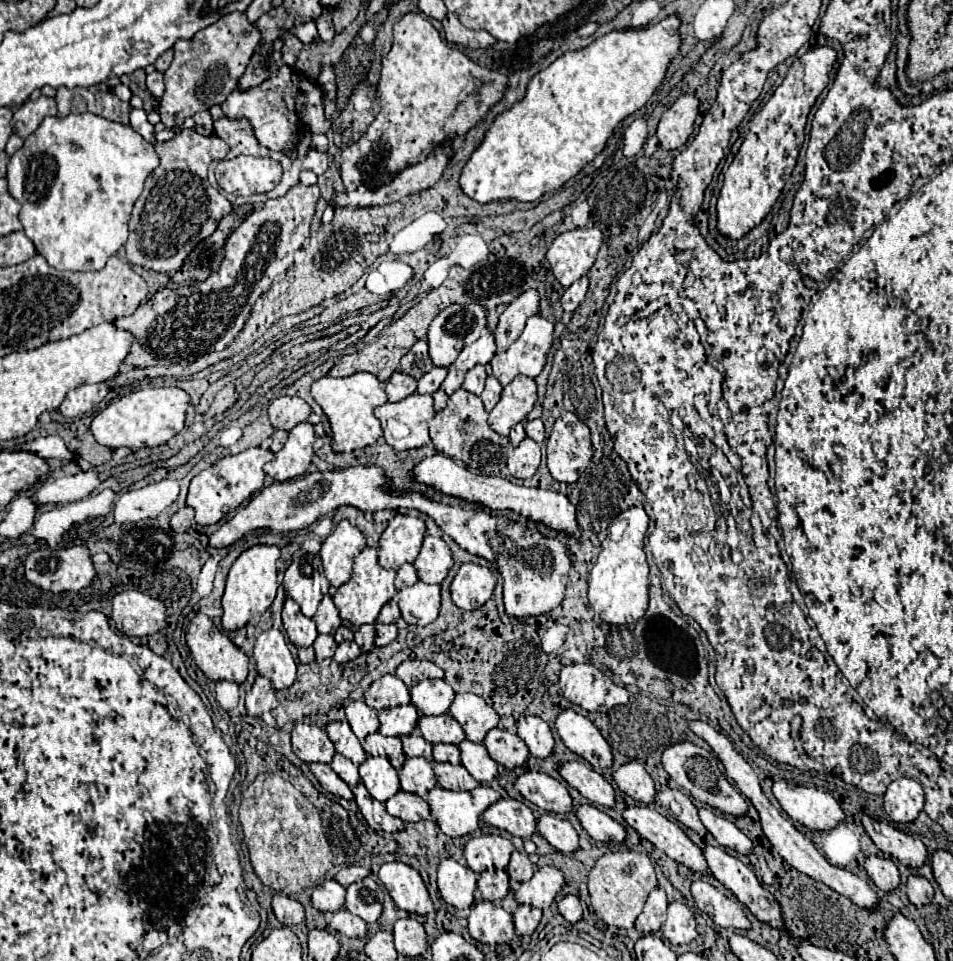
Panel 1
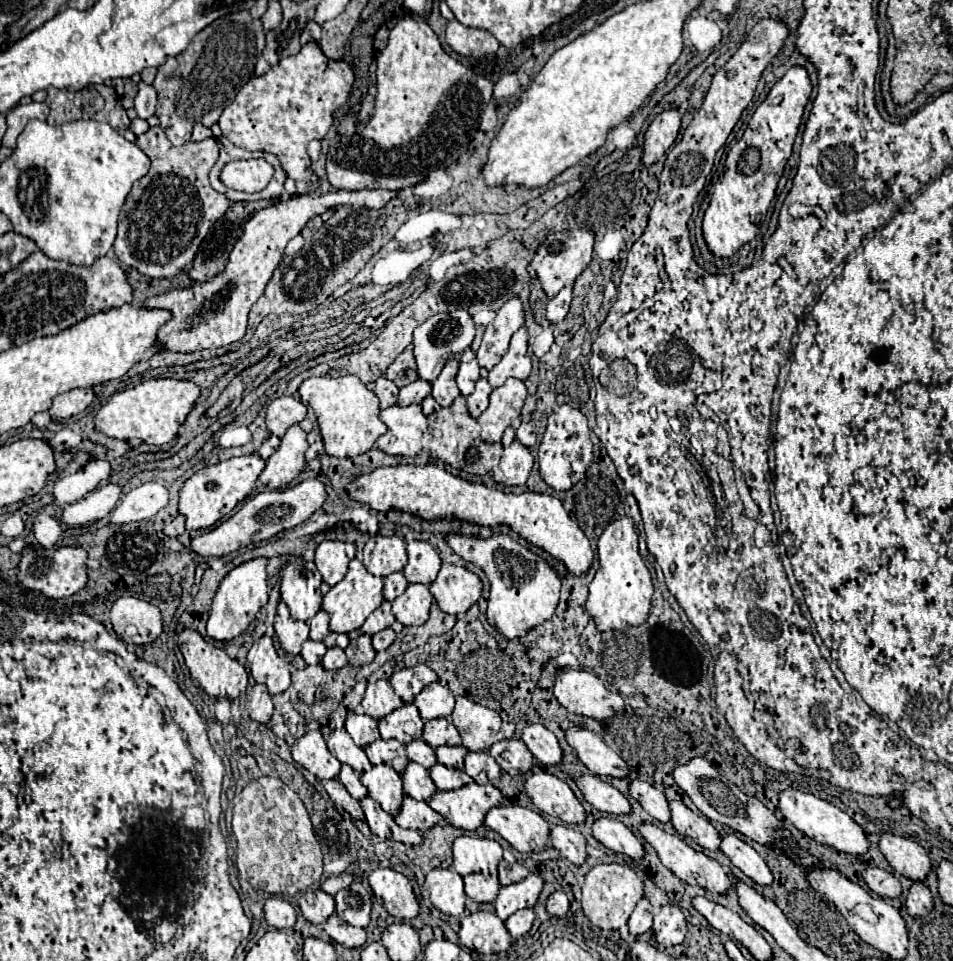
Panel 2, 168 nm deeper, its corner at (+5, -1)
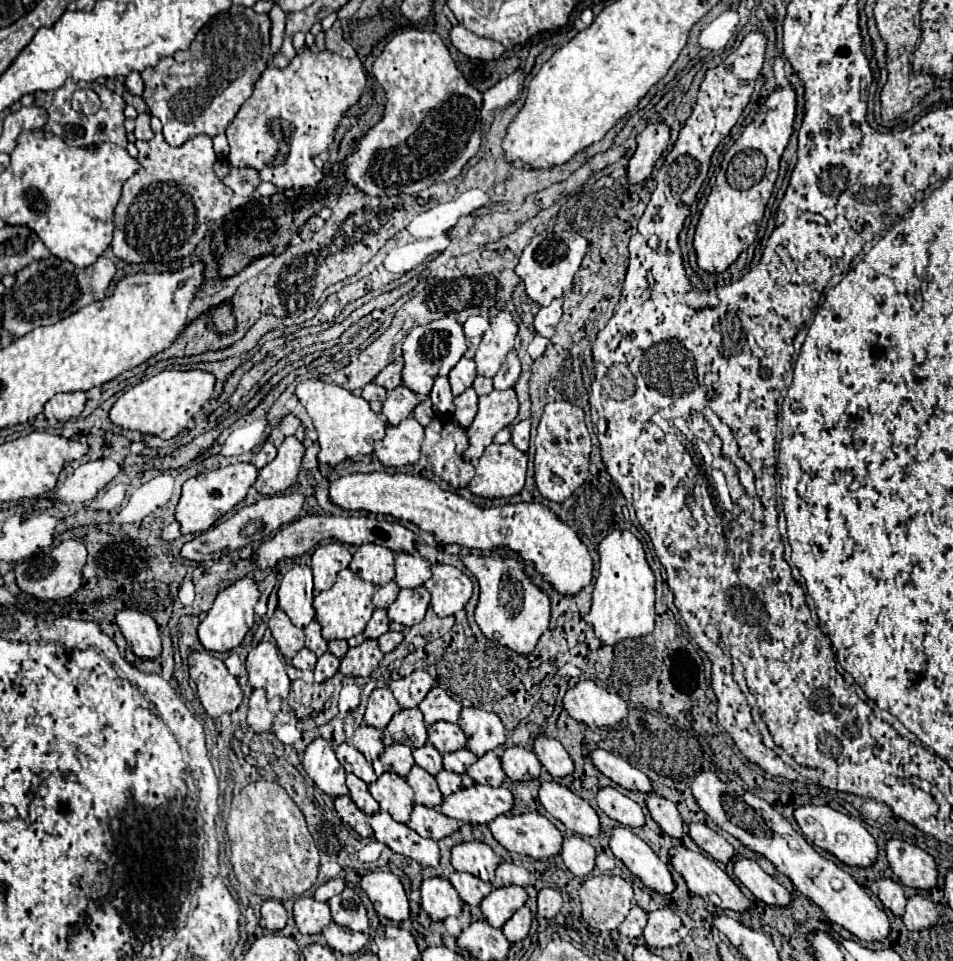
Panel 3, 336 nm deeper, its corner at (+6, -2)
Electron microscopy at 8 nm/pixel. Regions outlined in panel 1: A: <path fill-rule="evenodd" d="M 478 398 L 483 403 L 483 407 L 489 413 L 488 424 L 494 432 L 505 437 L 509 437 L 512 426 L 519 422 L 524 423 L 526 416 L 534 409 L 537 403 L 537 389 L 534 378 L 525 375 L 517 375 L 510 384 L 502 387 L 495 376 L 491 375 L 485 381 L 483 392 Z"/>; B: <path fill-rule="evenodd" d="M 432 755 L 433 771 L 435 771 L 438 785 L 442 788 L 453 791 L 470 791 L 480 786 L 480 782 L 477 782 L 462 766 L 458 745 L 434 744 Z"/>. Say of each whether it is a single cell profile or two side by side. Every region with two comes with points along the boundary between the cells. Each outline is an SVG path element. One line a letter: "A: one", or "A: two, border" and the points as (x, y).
A: two, border (502, 387), (498, 400), (487, 412)
B: two, border (434, 762), (448, 763), (461, 764)

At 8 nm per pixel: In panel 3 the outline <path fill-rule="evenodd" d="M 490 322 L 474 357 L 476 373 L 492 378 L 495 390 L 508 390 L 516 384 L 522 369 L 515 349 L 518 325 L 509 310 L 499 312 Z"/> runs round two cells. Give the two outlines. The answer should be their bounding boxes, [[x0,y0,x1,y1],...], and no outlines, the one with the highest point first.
[[475,310,518,378],[493,351,521,391]]

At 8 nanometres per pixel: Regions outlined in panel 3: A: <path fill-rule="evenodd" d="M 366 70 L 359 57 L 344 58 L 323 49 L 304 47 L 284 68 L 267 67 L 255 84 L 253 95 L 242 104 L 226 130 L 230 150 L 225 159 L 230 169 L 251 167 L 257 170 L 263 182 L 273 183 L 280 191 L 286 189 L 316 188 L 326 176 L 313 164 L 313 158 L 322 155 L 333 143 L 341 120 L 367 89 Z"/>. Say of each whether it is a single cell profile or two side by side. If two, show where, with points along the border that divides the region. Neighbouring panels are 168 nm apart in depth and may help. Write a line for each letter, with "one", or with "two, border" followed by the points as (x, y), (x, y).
A: one

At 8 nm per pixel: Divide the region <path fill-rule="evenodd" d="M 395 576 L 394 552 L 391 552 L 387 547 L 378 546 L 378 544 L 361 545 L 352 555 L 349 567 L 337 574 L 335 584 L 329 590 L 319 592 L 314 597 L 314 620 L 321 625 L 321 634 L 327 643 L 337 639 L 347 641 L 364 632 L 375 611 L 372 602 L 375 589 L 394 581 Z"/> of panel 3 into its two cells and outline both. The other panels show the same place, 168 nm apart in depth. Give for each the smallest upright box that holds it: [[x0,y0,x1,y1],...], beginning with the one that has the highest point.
[[349,544,394,588],[314,568,376,643]]

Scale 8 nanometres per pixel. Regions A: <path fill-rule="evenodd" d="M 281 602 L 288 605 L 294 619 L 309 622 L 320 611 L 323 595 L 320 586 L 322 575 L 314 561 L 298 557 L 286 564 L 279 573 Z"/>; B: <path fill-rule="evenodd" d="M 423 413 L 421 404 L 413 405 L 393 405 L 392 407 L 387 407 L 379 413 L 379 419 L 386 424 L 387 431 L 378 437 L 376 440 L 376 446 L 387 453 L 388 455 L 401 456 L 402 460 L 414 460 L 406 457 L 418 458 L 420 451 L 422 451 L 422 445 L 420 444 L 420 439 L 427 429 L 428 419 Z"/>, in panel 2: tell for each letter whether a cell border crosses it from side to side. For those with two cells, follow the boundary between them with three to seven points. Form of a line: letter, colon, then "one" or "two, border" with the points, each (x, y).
A: one
B: one

